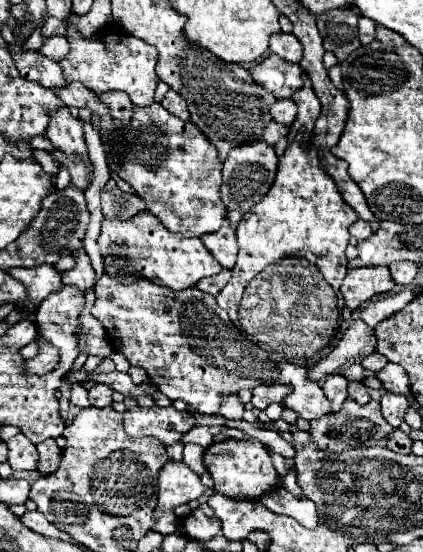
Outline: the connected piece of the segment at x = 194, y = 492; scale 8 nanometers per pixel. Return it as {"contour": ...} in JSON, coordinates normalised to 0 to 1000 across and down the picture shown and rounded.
{"contour":[[[395,839],[376,857],[376,893],[366,922],[366,951],[357,962],[381,969],[418,966],[414,918],[470,904],[475,897],[504,897],[508,886],[489,886],[470,861],[456,857],[437,839]]]}

